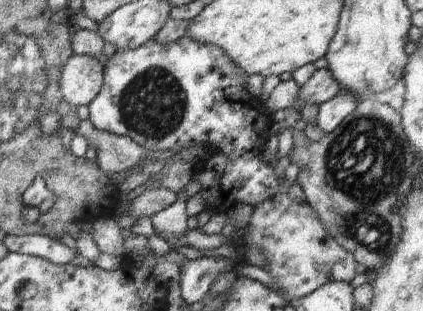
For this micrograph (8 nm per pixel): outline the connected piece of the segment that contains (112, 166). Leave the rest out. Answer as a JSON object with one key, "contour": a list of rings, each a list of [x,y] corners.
{"contour":[[[81,120],[78,134],[87,139],[89,146],[97,149],[99,168],[109,175],[142,167],[149,151],[126,136],[117,136],[97,130],[89,120]]]}

